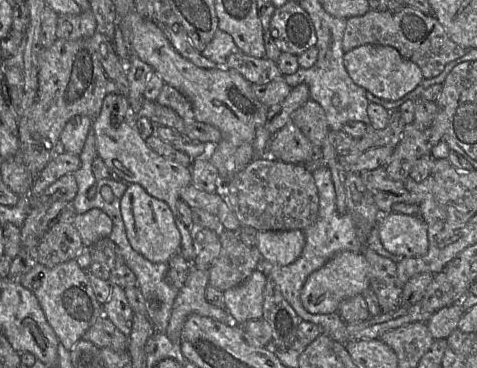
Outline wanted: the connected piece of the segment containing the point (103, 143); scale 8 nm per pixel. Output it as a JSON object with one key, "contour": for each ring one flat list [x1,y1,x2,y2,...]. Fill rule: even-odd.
{"contour":[[119,94,107,95,103,101,100,114,93,119,92,129,95,133,98,157,123,182,126,184,139,184,152,197,167,203,181,234,180,254,191,264,194,258,192,239,188,227,181,222,177,210,177,201,180,199,181,191,192,183,190,168,153,151,146,144,145,139,142,138,133,123,123,121,116,124,115,117,117,116,119,98]]}

